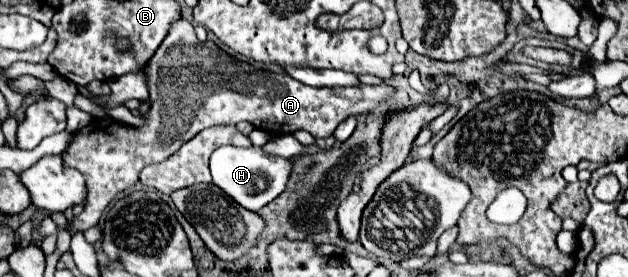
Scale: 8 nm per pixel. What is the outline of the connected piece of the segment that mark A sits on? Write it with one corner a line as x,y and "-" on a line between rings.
177,20
171,26
169,34
149,60
145,74
149,80
151,108
143,114
143,126
125,126
111,118
93,118
89,126
73,134
69,146
61,154
63,164
79,170
89,188
83,212
71,220
71,236
97,224
111,200
135,186
145,166
167,160
203,128
247,120
255,128
277,136
307,130
313,138
327,138
345,118
371,112
393,92
393,88
385,84
333,88
305,86
283,72
239,62
227,56
219,46
201,44
187,20

